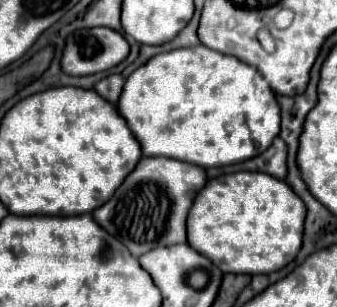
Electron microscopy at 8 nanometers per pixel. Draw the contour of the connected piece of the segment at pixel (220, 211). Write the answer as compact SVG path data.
M234 172L208 180L208 186L196 196L188 214L188 244L210 258L222 272L234 274L270 274L290 264L302 248L302 226L306 206L284 180L264 172Z

